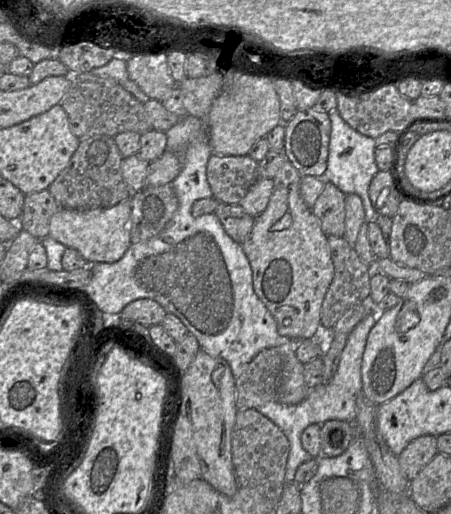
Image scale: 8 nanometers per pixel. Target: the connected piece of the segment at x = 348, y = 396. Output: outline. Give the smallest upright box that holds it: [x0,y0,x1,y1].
[256,309,382,483]

